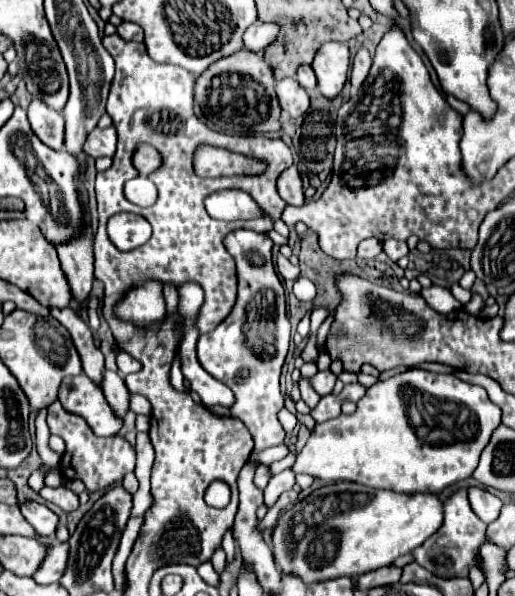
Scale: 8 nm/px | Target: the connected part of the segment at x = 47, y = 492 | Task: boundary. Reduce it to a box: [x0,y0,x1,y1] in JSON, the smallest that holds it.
[39,485,79,511]

